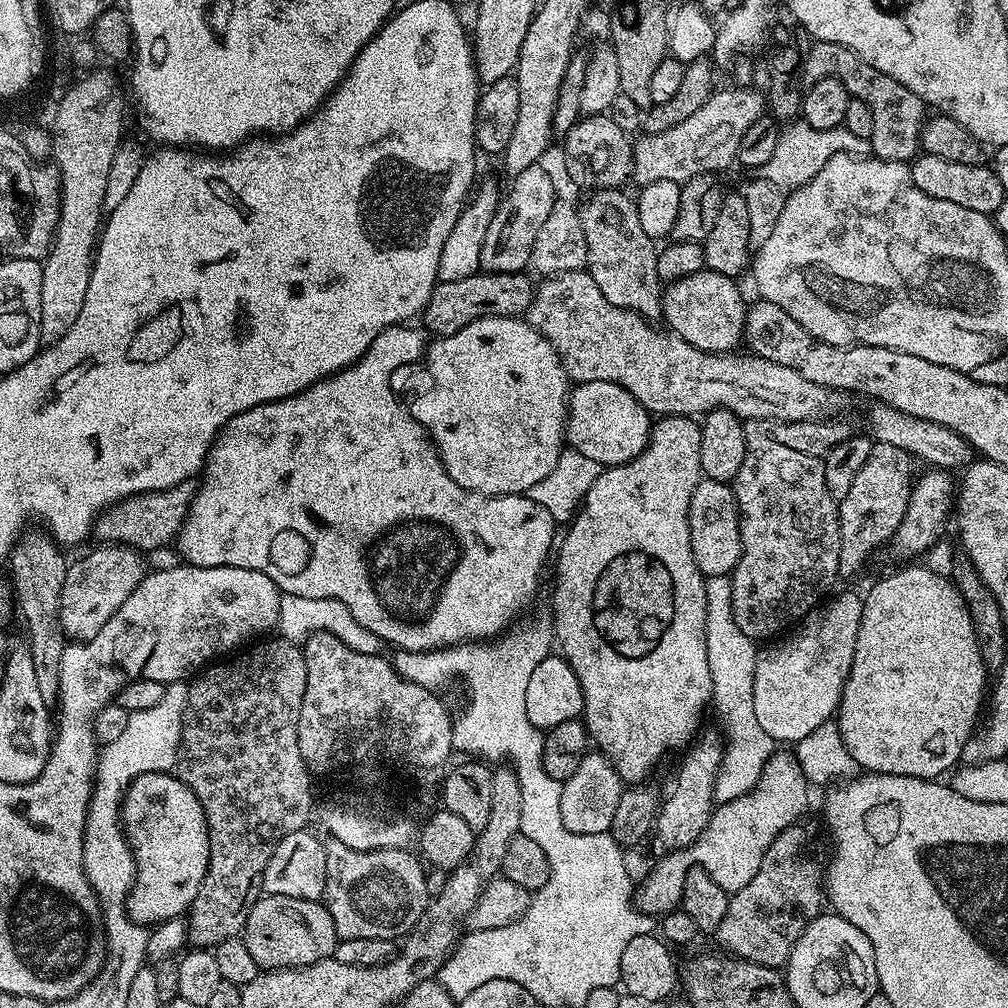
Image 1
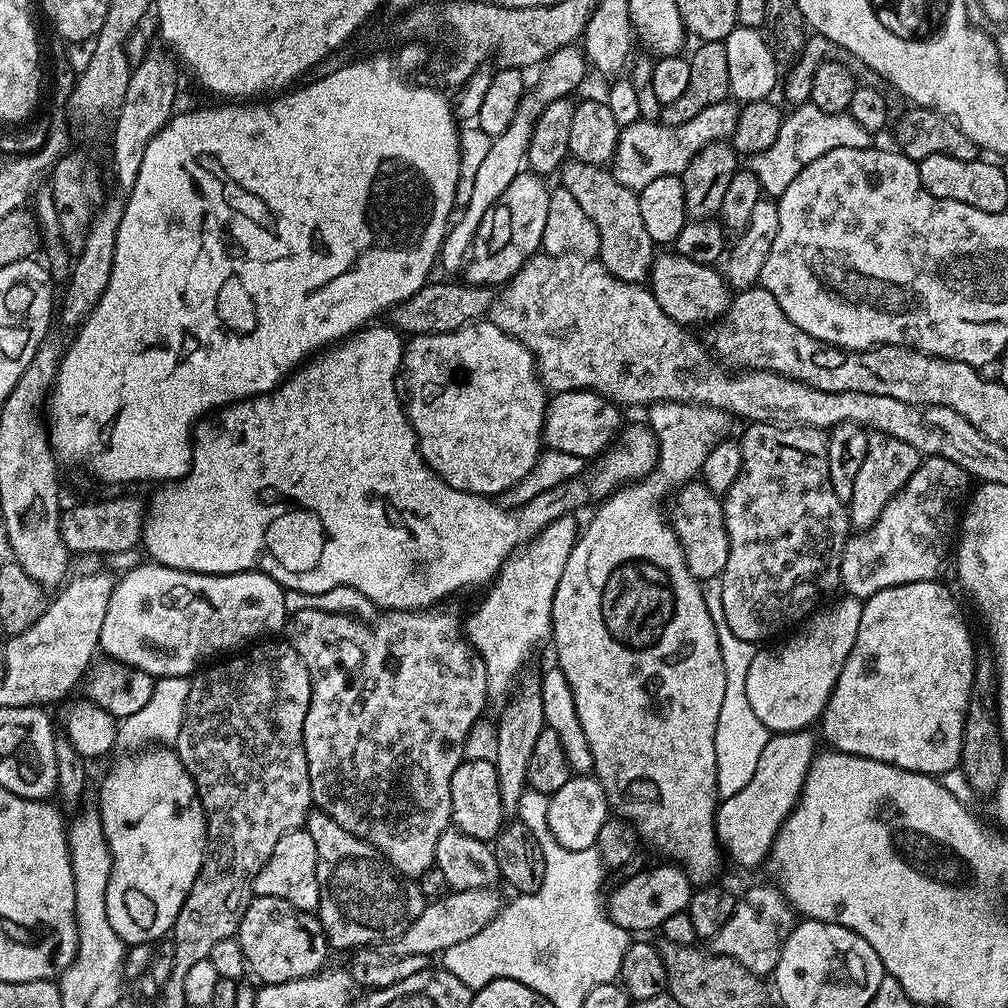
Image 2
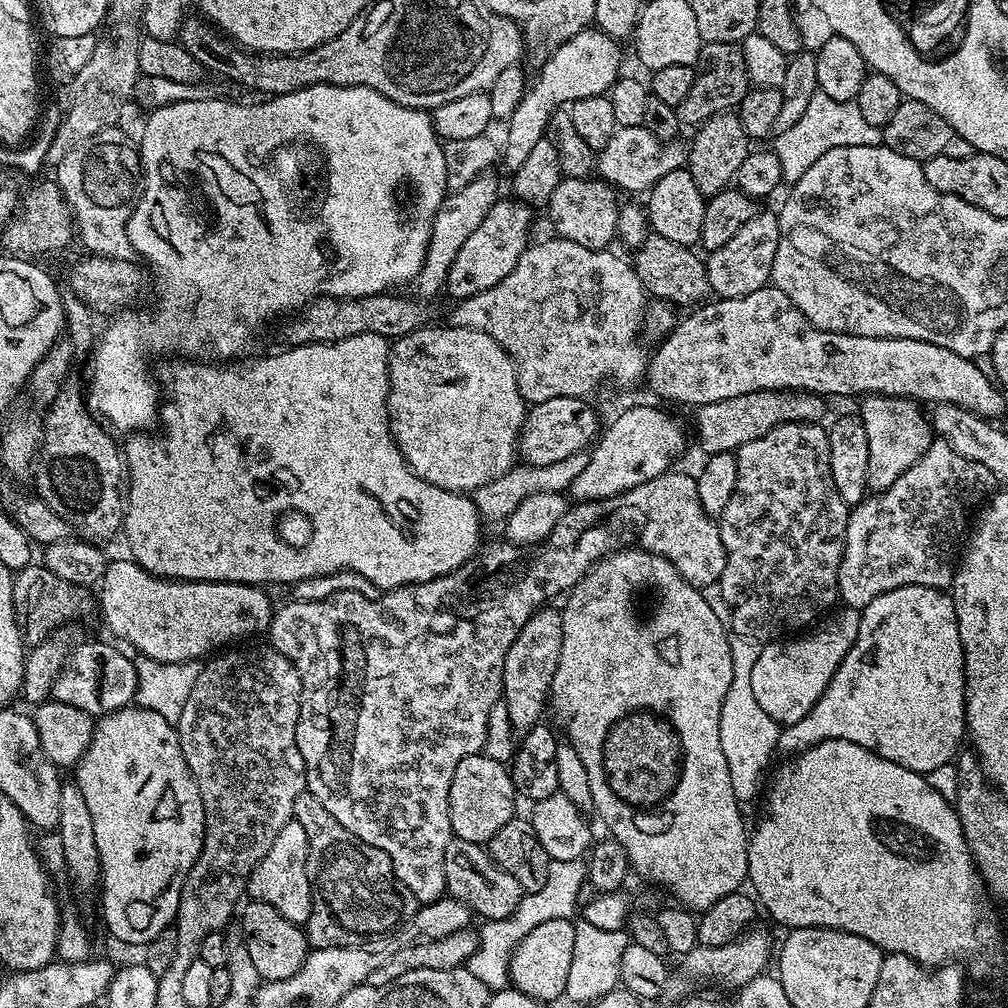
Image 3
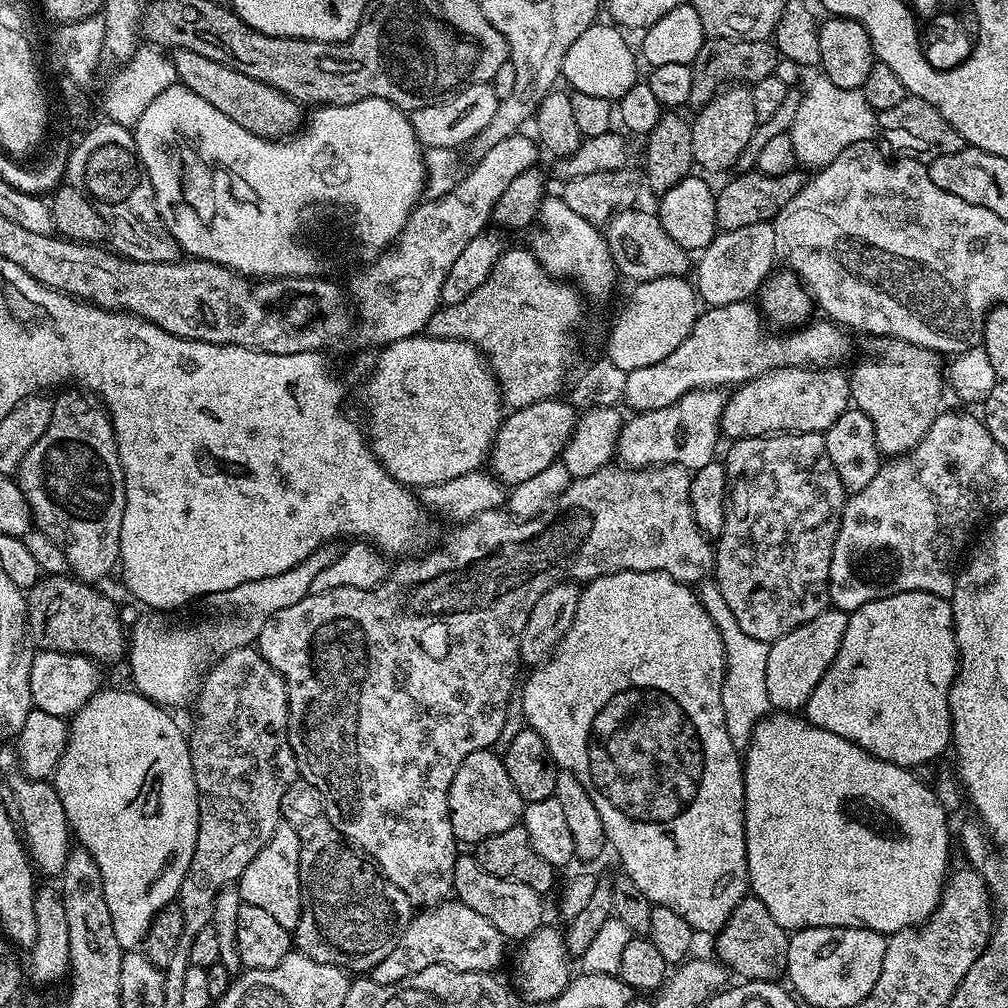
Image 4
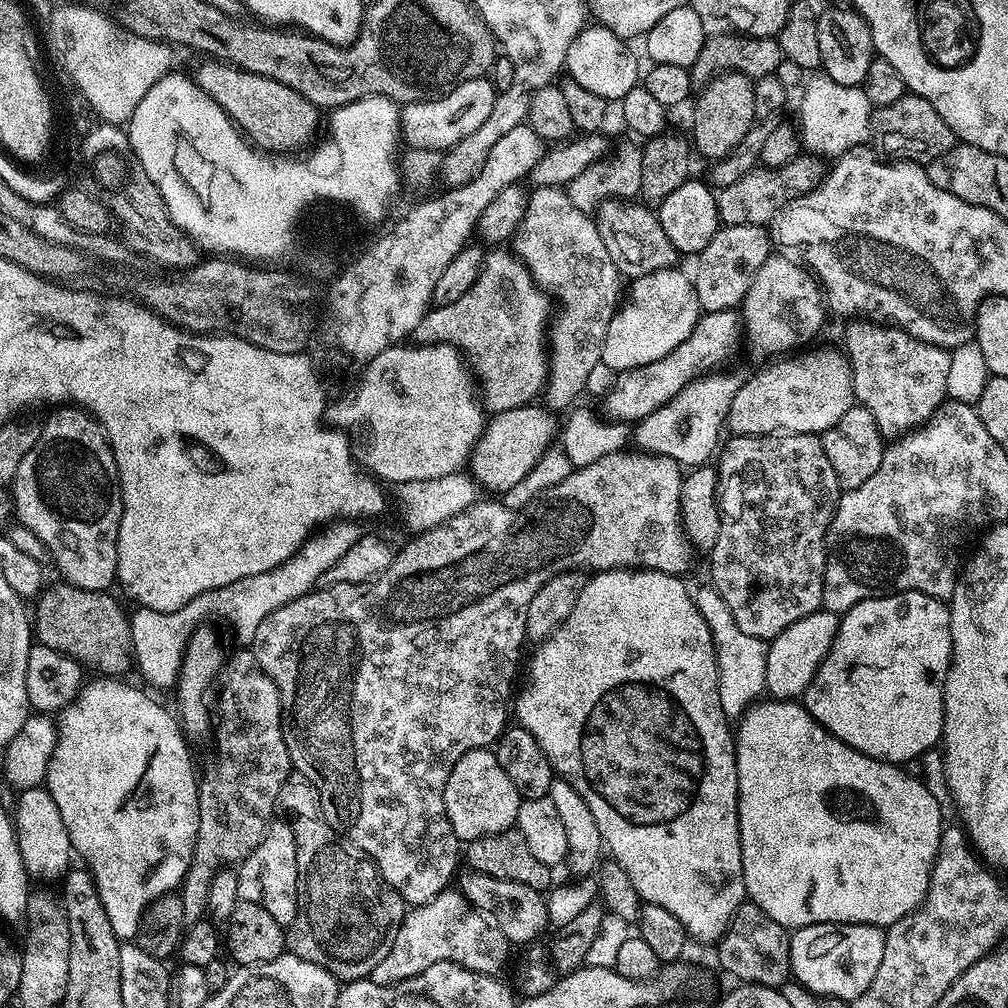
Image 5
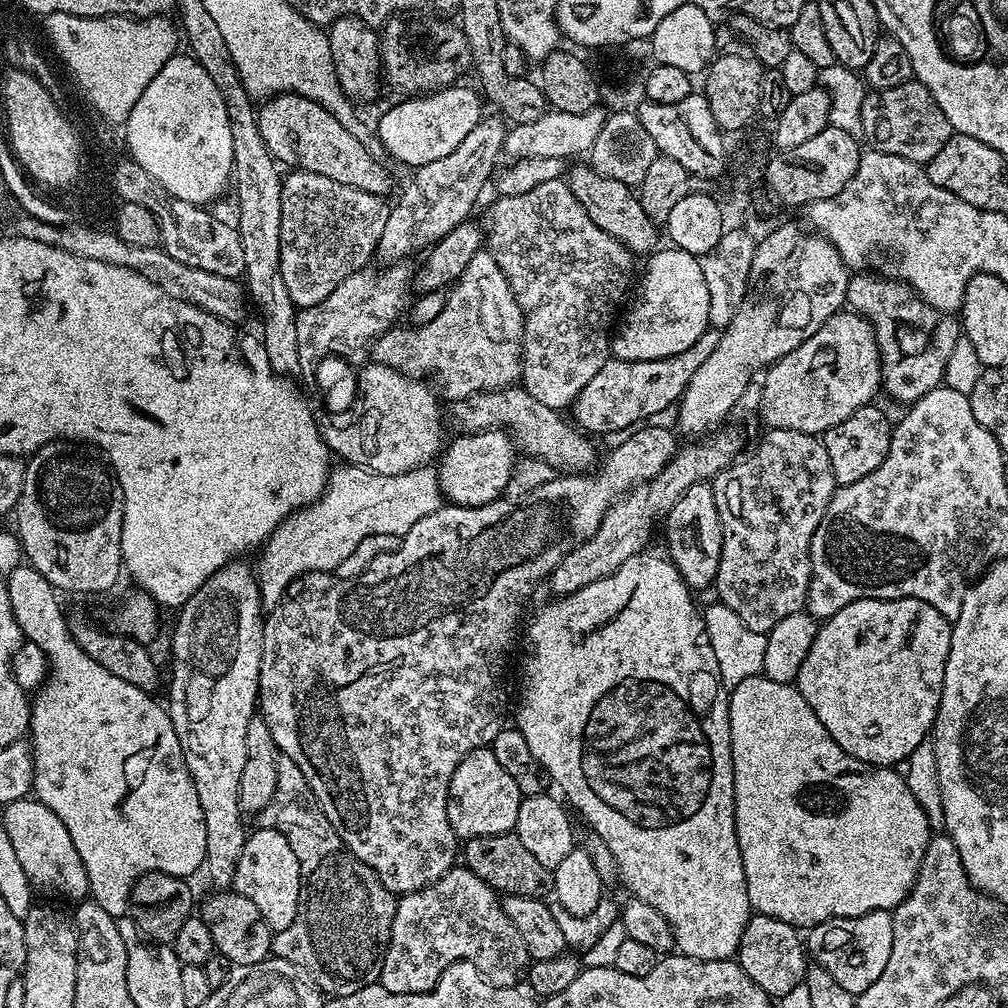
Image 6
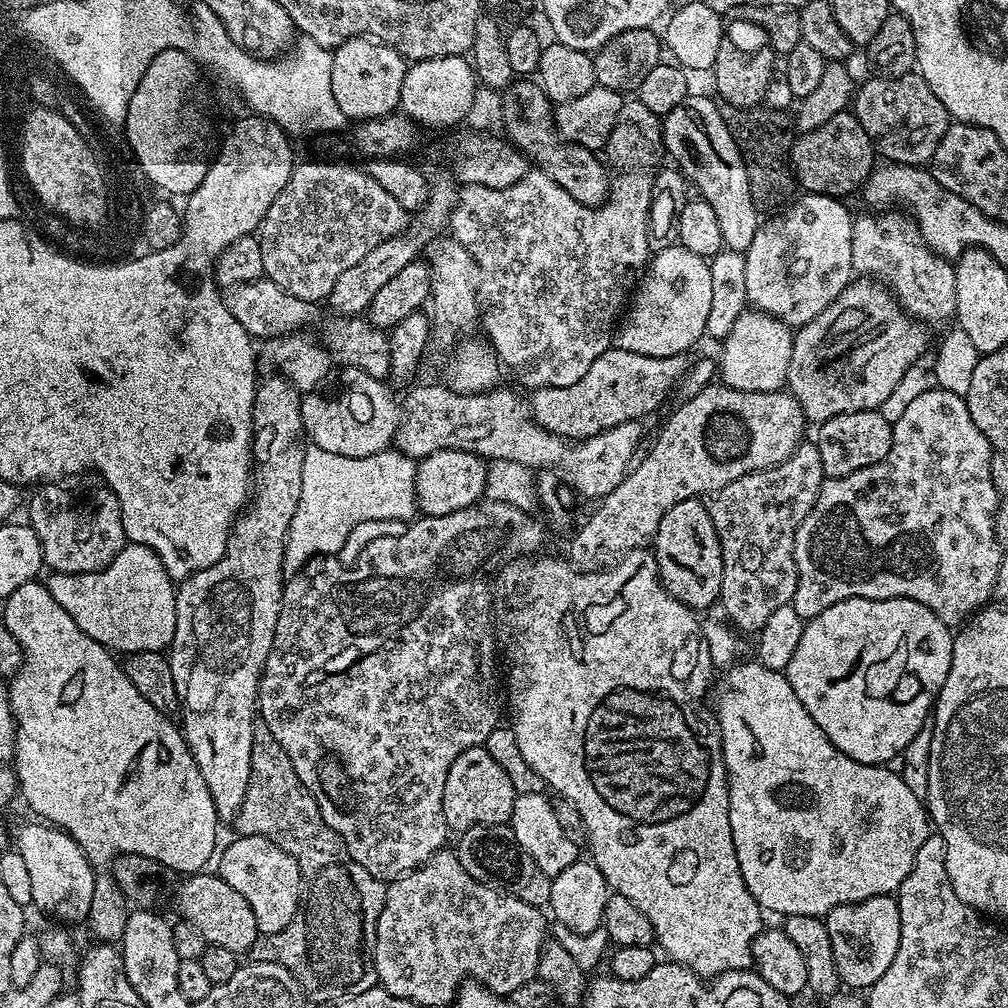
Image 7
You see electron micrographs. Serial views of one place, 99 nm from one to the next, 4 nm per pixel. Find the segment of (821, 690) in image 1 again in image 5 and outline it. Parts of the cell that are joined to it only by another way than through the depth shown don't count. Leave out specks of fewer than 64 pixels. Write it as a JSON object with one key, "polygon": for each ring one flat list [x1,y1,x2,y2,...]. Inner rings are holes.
{"polygon":[[821,610,814,614,806,614,806,618,798,618,798,622,794,622,794,626,786,626,786,630,782,630,782,634,778,634,770,641,766,654,764,687,771,699,795,701,797,698,803,697,822,658,826,658,826,654,830,650,830,646,838,634,839,625,840,616,837,613]]}

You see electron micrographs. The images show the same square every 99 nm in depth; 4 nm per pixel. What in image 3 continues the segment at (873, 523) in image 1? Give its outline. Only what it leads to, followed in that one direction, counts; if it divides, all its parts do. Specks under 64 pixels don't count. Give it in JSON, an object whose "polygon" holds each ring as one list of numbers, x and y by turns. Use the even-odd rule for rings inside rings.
{"polygon":[[867,395,859,401,858,415,862,426,866,426,866,442,870,442,870,466,868,486,873,493,886,490,894,484,926,450,930,450,934,439,929,421,920,413,917,401,902,396]]}

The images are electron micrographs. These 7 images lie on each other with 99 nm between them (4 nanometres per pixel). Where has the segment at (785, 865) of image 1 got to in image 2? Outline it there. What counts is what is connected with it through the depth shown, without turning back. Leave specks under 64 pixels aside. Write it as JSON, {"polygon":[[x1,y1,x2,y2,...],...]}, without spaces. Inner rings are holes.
{"polygon":[[760,884,744,897,741,895,730,918,710,938,712,955,736,959,746,970,761,978,767,977,767,972,768,975,775,973,778,958,782,958,782,946,798,923,797,913,793,912,783,892,769,884]]}

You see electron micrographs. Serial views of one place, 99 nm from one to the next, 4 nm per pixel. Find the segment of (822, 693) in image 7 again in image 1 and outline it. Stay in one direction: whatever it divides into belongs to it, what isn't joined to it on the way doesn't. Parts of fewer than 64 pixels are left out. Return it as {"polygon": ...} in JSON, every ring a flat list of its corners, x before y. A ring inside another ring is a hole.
{"polygon":[[928,567,900,568,889,576,884,576,863,597,862,626,858,626,858,642,854,646,854,662,850,666,850,674,846,686,842,690,838,723,842,740,846,742,846,750,854,758,854,762,865,773,881,772,895,776,913,776,923,780,936,780,945,772,951,773,961,763,963,747,973,739,972,727,980,716,980,703,986,700,986,689,990,684,990,673,984,667,984,659,978,646,978,638,974,634,974,626,970,622,970,614,966,610,966,602,960,597,956,585,947,576,932,573],[773,751,758,782,749,792,742,794,742,798,734,798,734,802,713,807,702,834,698,834,698,867,706,870,706,874,722,886,722,890,731,894,747,886,754,879,754,874,758,874,758,866,762,866,762,858,766,858,770,842,774,842,782,830,801,819,805,768,801,764,788,752]]}

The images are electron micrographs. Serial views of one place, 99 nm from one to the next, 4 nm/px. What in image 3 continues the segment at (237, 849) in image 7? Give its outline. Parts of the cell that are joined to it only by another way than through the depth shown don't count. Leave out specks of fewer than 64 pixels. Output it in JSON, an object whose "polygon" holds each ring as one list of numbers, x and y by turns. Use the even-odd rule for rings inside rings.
{"polygon":[[290,819,282,830,278,830,278,838,274,838,274,846,266,850,262,862,250,874,247,895,252,900,262,902,266,906,274,906,282,918,304,926,312,913,312,884,308,880,308,843,306,830,298,826,296,820]]}

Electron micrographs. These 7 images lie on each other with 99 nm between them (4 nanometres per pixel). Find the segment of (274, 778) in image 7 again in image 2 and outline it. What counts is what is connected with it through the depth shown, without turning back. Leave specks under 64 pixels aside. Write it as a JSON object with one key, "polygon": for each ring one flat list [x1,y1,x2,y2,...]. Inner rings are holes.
{"polygon":[[319,810,309,812,306,830,310,834,310,838,314,838,314,850,318,850,320,925,324,927,328,943,333,949,364,950,372,946,368,944,376,944,379,940,382,942,393,941,423,913,426,897,424,898,420,893,420,888,416,885,419,883,412,878,401,878,377,848,372,847,365,840,359,840,357,836,350,834,342,826,338,826,338,822,334,822,334,818,330,818,325,812]]}

